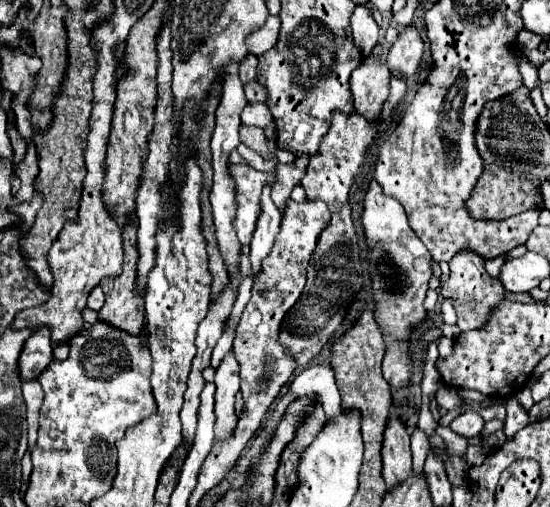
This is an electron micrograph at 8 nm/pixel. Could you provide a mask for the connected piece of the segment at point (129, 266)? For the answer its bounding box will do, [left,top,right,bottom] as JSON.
[99,221,143,333]

